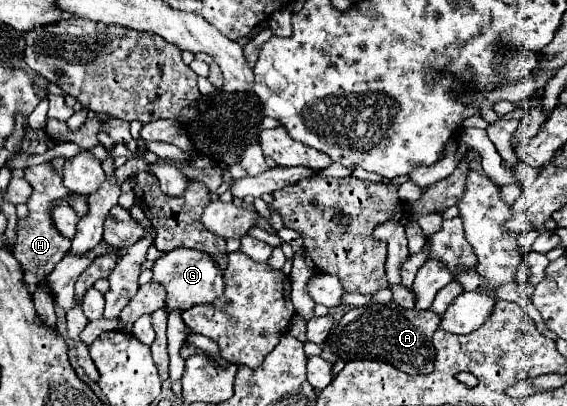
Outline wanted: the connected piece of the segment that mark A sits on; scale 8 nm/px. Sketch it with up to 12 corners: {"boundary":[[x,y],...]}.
{"boundary":[[364,305],[332,327],[322,359],[434,369],[434,311]]}

